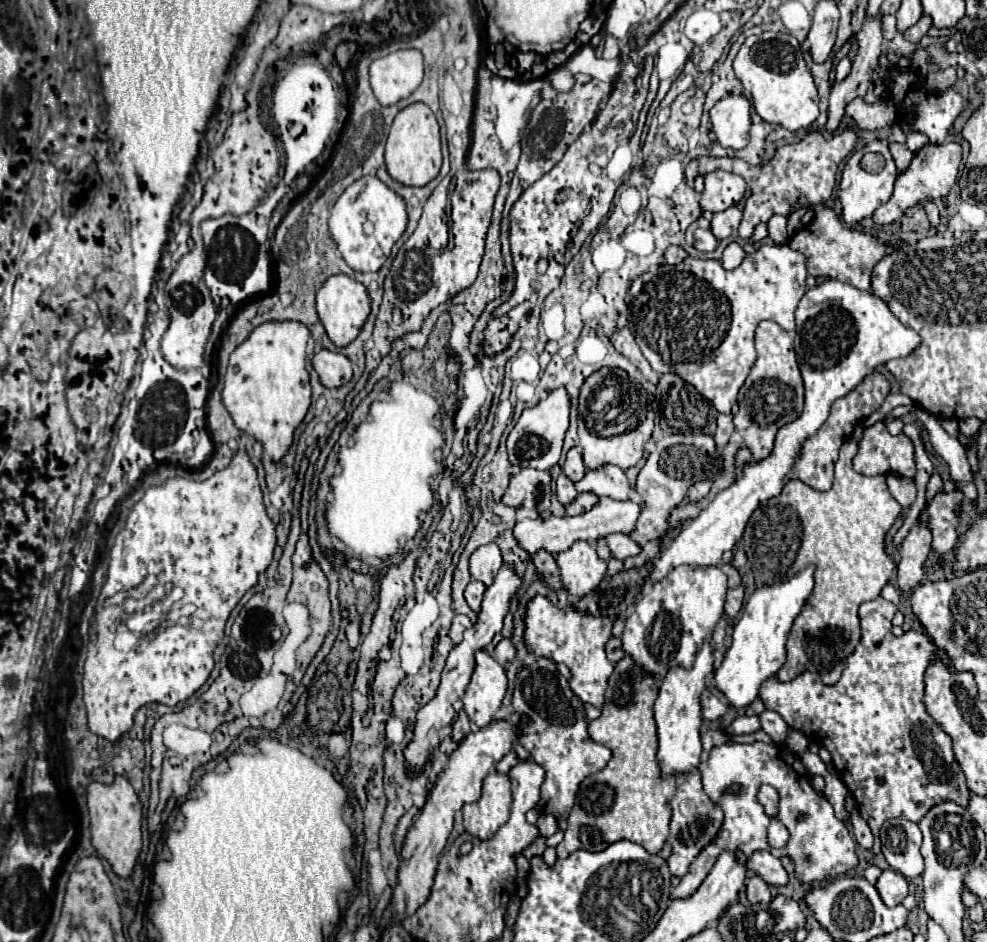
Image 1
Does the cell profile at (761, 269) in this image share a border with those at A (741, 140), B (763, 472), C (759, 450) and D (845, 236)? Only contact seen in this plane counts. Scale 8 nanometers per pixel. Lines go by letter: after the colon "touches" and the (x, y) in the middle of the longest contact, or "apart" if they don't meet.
A: apart
B: touches (795, 310)
C: touches (756, 352)
D: touches (801, 253)

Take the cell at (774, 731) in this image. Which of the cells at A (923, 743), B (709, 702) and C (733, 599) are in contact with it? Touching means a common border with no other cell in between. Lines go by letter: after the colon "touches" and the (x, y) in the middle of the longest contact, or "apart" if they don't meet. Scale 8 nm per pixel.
A: touches (779, 715)
B: apart
C: apart

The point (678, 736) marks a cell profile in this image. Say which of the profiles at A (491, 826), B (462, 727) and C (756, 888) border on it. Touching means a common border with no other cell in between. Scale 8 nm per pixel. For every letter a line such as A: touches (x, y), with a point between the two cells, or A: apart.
A: apart
B: apart
C: apart

